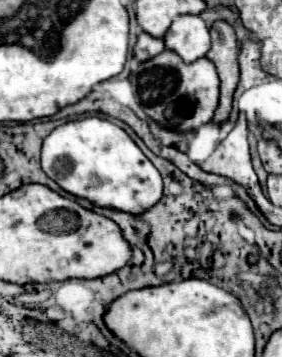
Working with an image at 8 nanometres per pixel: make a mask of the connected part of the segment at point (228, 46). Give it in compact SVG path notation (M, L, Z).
M223 20L213 22L211 50L207 52L207 58L217 66L217 72L221 78L221 100L219 100L219 108L215 110L215 116L213 116L215 122L225 122L231 112L233 92L239 84L237 54L239 54L239 42L237 42L233 26Z

